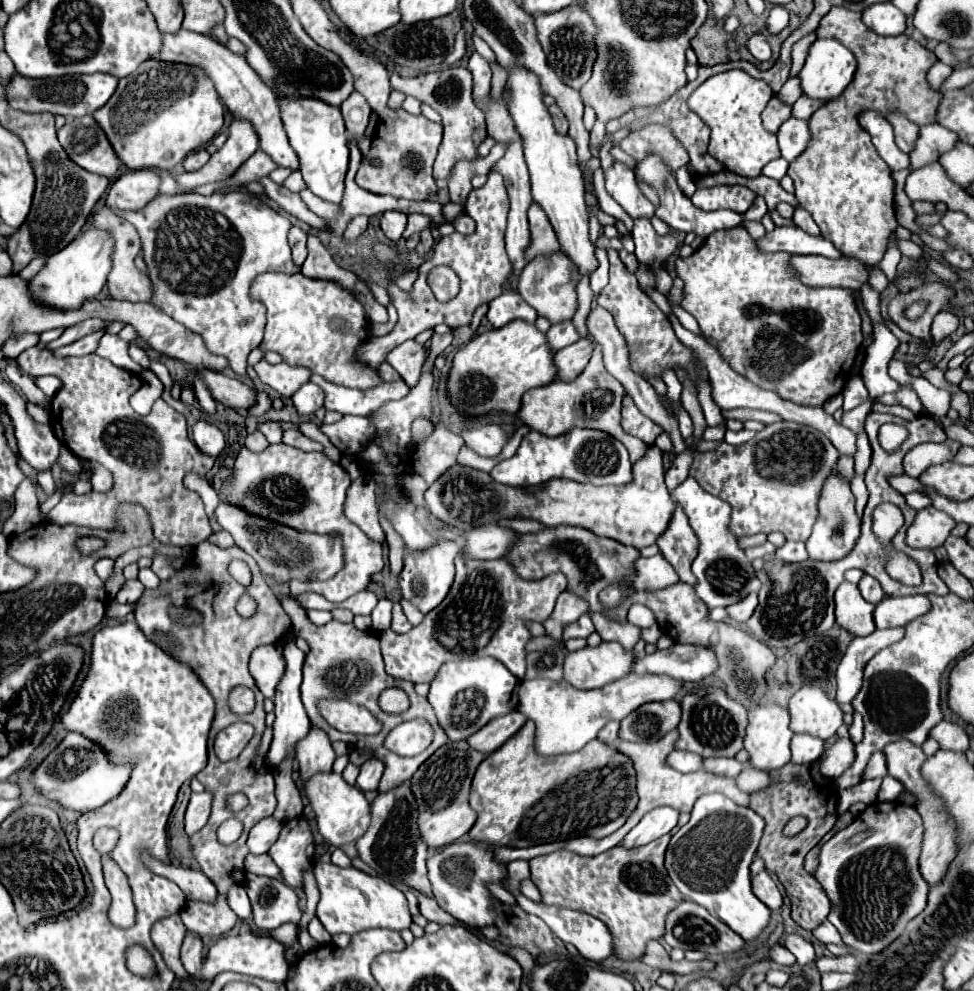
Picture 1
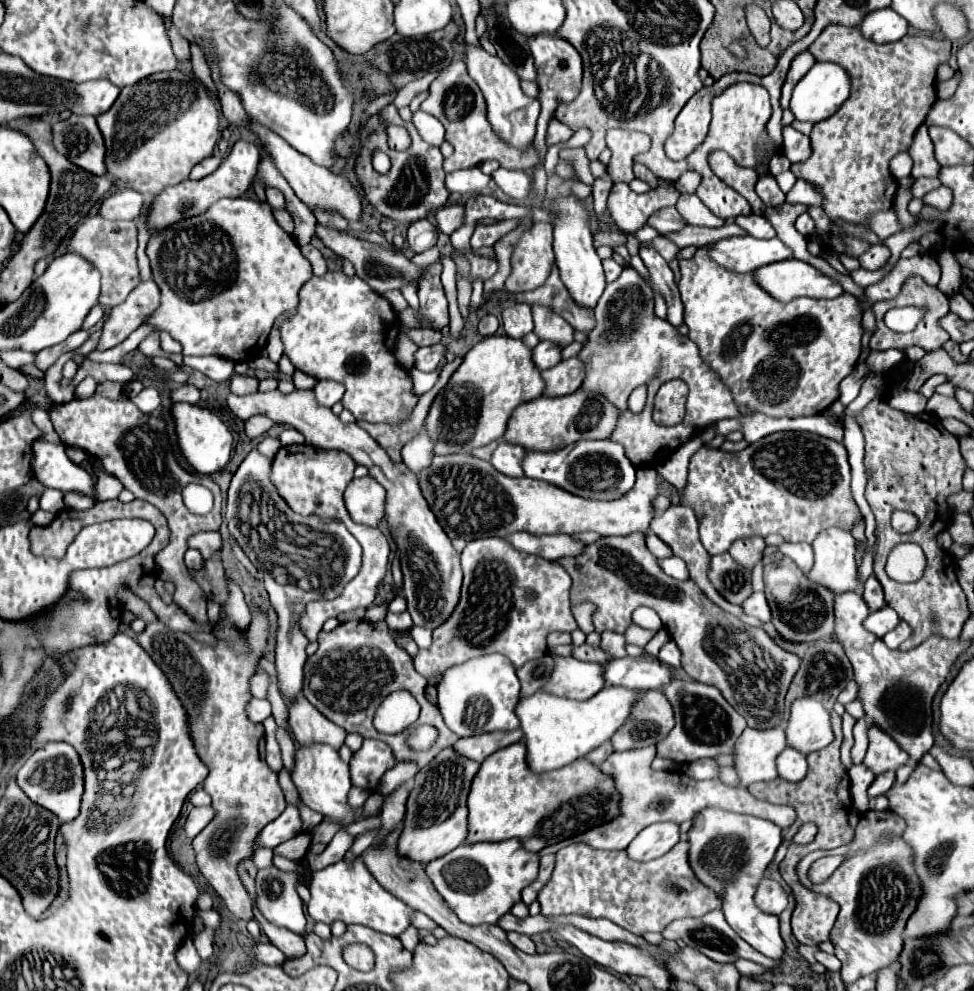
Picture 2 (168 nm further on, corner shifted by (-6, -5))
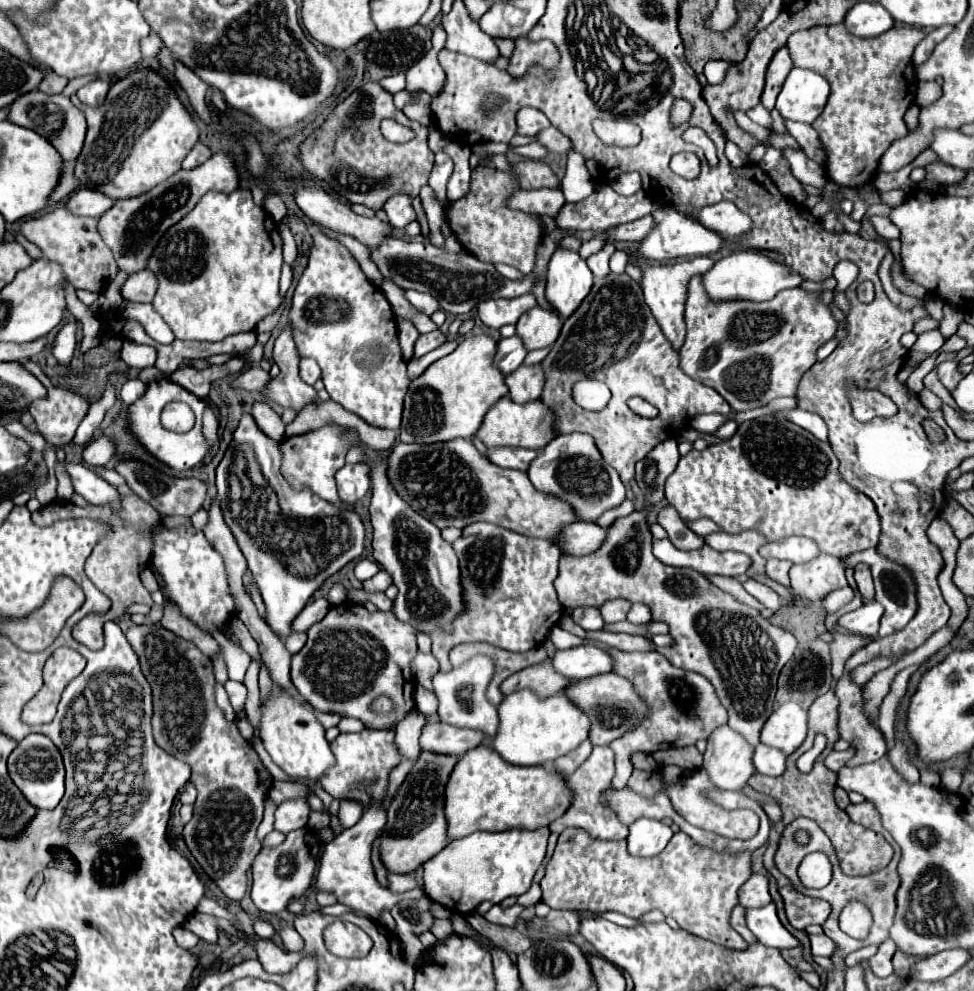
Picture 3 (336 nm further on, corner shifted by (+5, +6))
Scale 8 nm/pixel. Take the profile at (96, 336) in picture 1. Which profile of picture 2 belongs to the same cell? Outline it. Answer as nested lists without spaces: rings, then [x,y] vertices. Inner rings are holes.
[[[144,280],[132,290],[128,300],[112,308],[104,324],[96,350],[108,350],[126,340],[142,322],[160,306],[160,290],[154,280]]]

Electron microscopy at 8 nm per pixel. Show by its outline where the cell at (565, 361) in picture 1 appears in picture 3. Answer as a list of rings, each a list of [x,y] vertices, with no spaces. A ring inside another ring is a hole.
[[[539,365],[519,367],[517,371],[505,377],[505,385],[509,387],[509,397],[513,397],[515,403],[535,401],[543,391],[543,381],[545,377]]]

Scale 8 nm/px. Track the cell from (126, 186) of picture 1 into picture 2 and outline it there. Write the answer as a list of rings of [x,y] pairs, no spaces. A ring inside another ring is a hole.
[[[124,188],[104,198],[100,206],[100,216],[108,220],[134,220],[142,212],[144,196],[132,188]]]

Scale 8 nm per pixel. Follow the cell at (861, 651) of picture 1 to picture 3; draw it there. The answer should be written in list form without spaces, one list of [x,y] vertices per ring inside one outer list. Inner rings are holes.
[[[877,547],[869,549],[869,567],[873,573],[873,581],[875,581],[875,601],[883,605],[885,613],[881,617],[881,627],[879,627],[879,637],[891,635],[895,631],[901,631],[917,613],[917,595],[915,595],[915,587],[913,587],[913,575],[909,575],[909,571],[905,571],[905,567],[901,567],[901,563],[893,563],[891,559],[885,559],[885,555],[881,555],[877,551]]]

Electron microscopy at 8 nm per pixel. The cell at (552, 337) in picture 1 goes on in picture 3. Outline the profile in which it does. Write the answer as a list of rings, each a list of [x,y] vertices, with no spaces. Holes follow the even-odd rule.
[[[517,335],[509,337],[509,339],[499,339],[497,341],[497,357],[493,359],[493,365],[499,371],[503,371],[503,375],[509,375],[521,365],[525,355],[527,355],[527,351]]]

